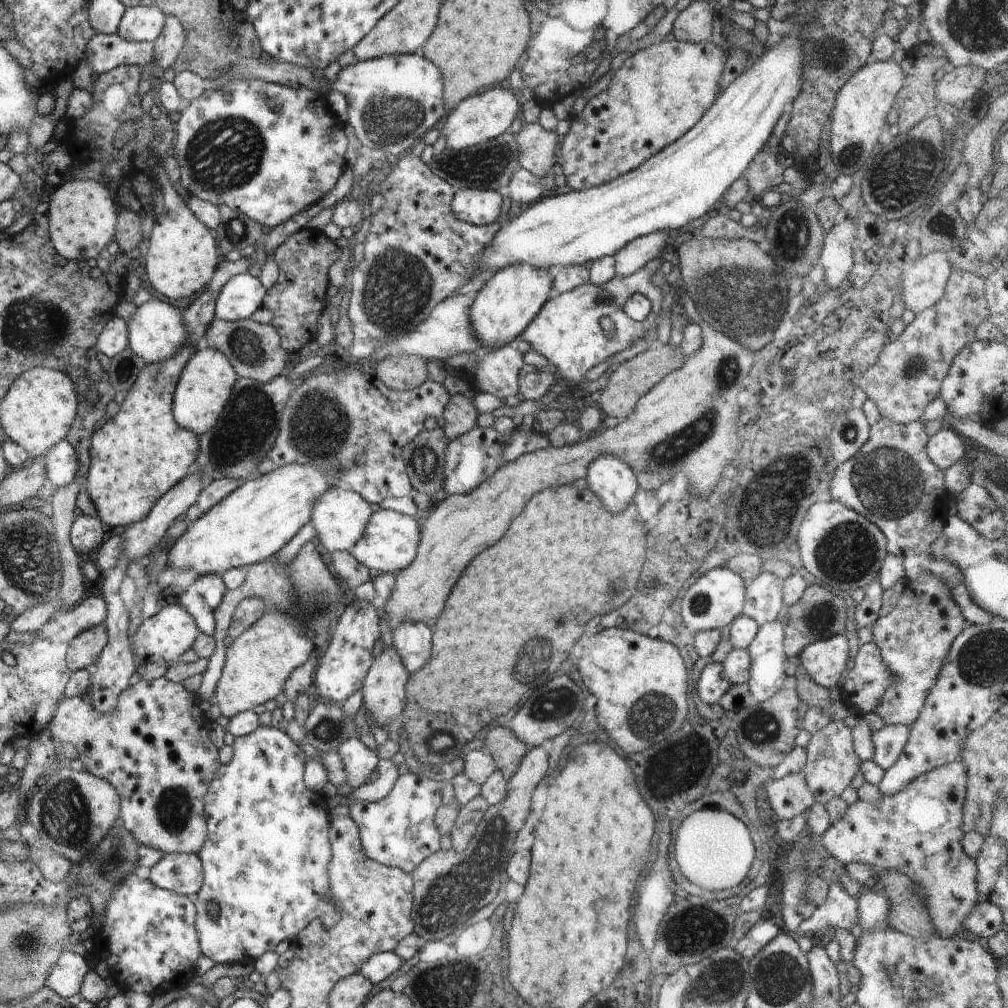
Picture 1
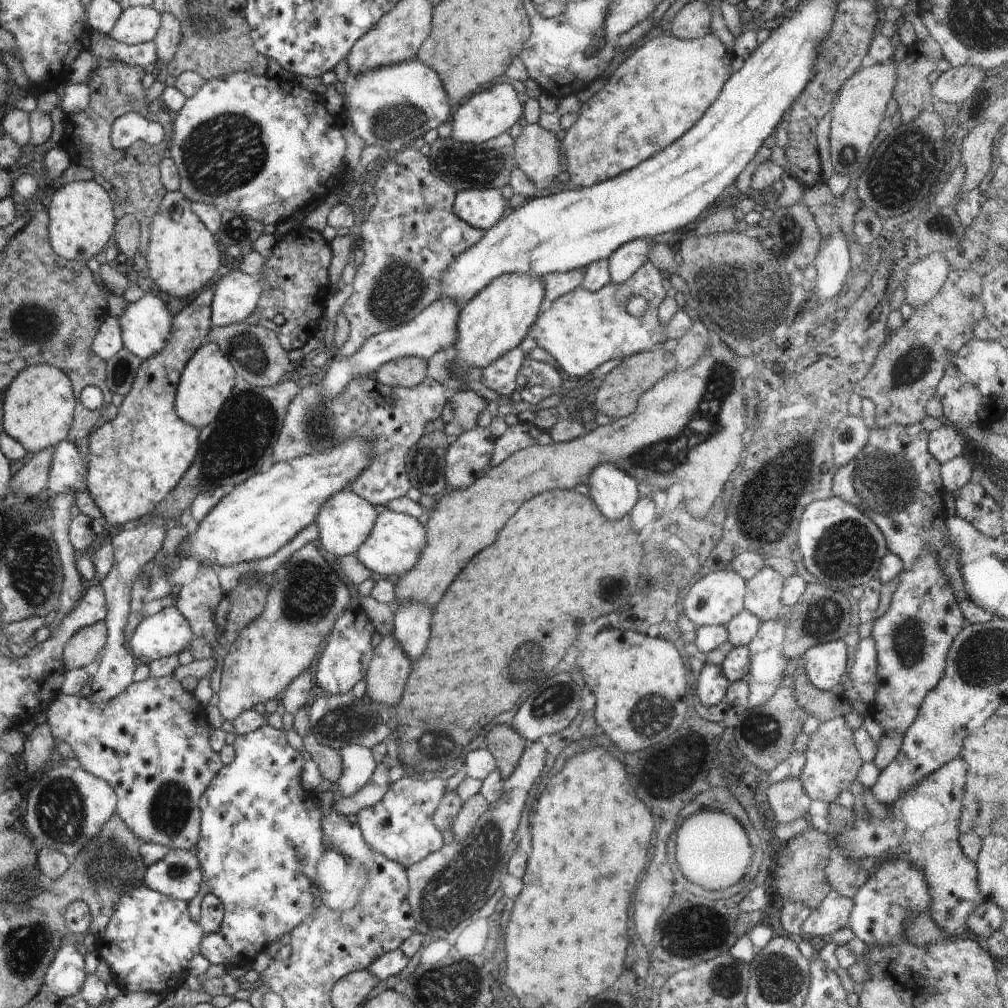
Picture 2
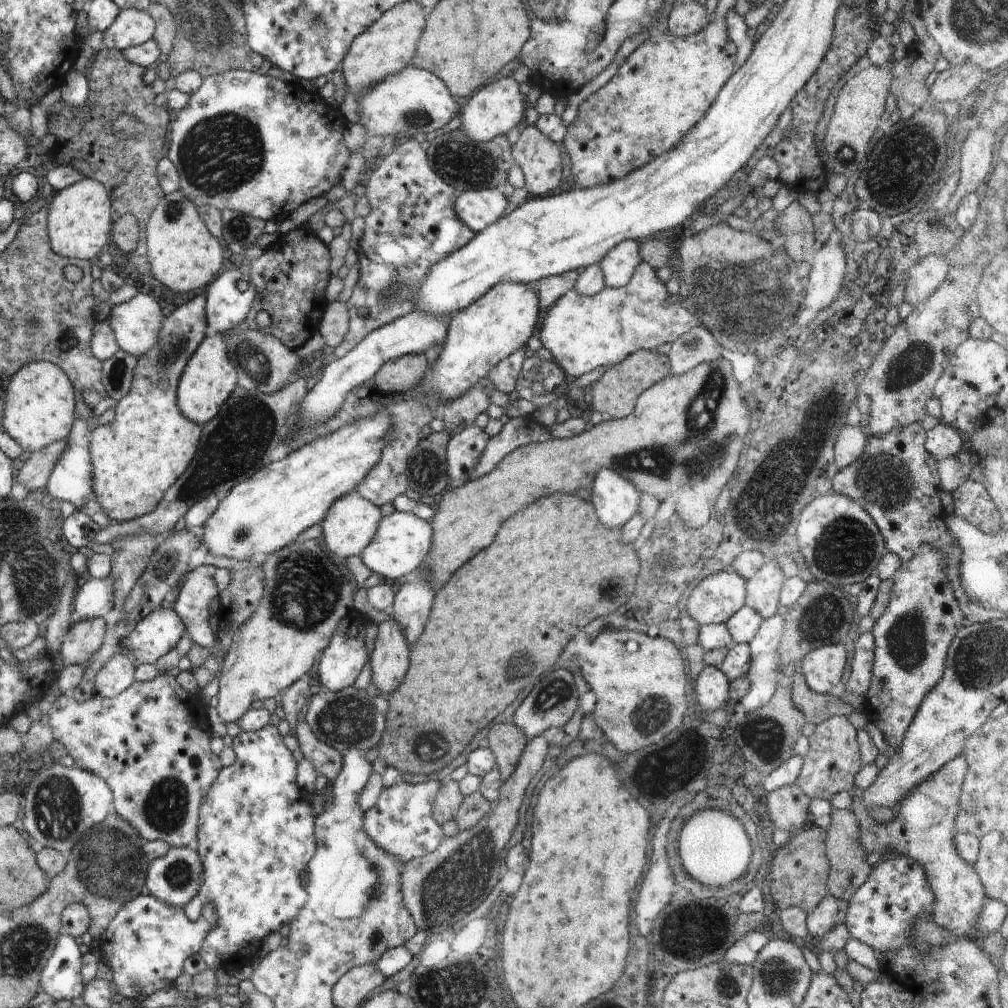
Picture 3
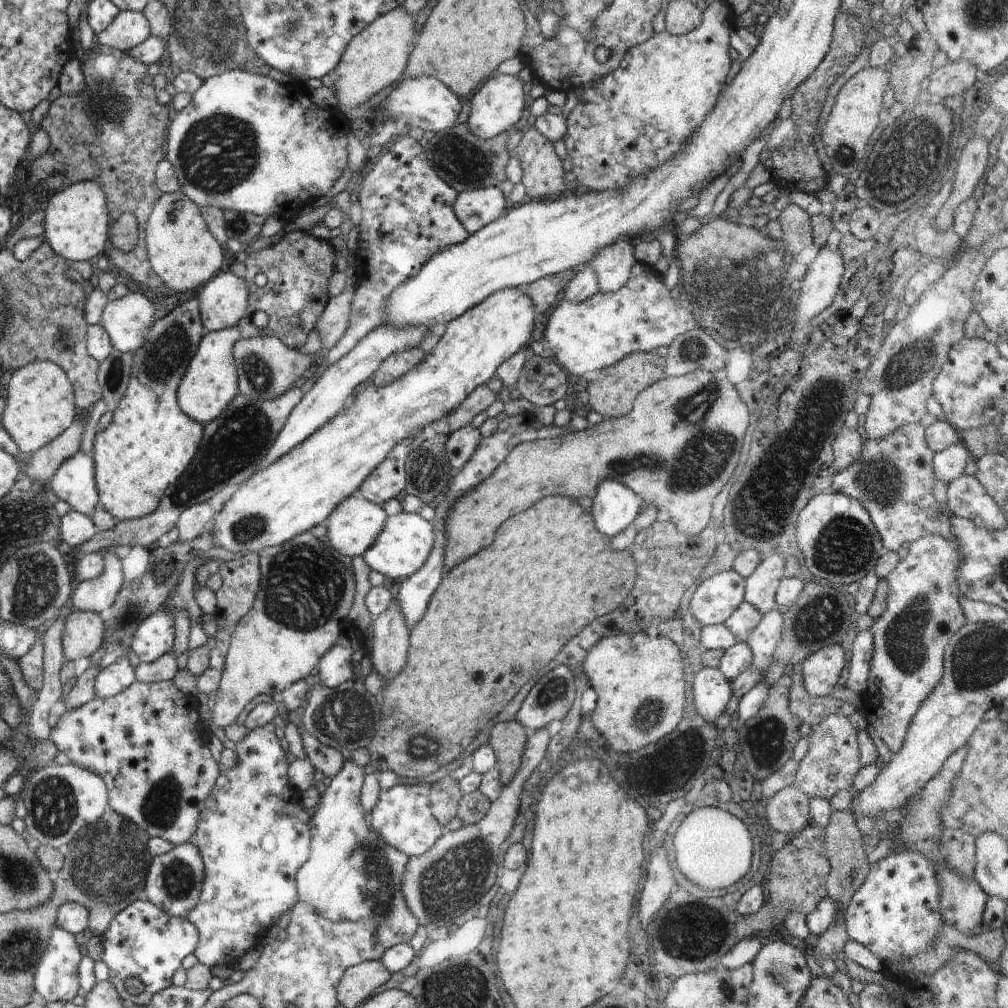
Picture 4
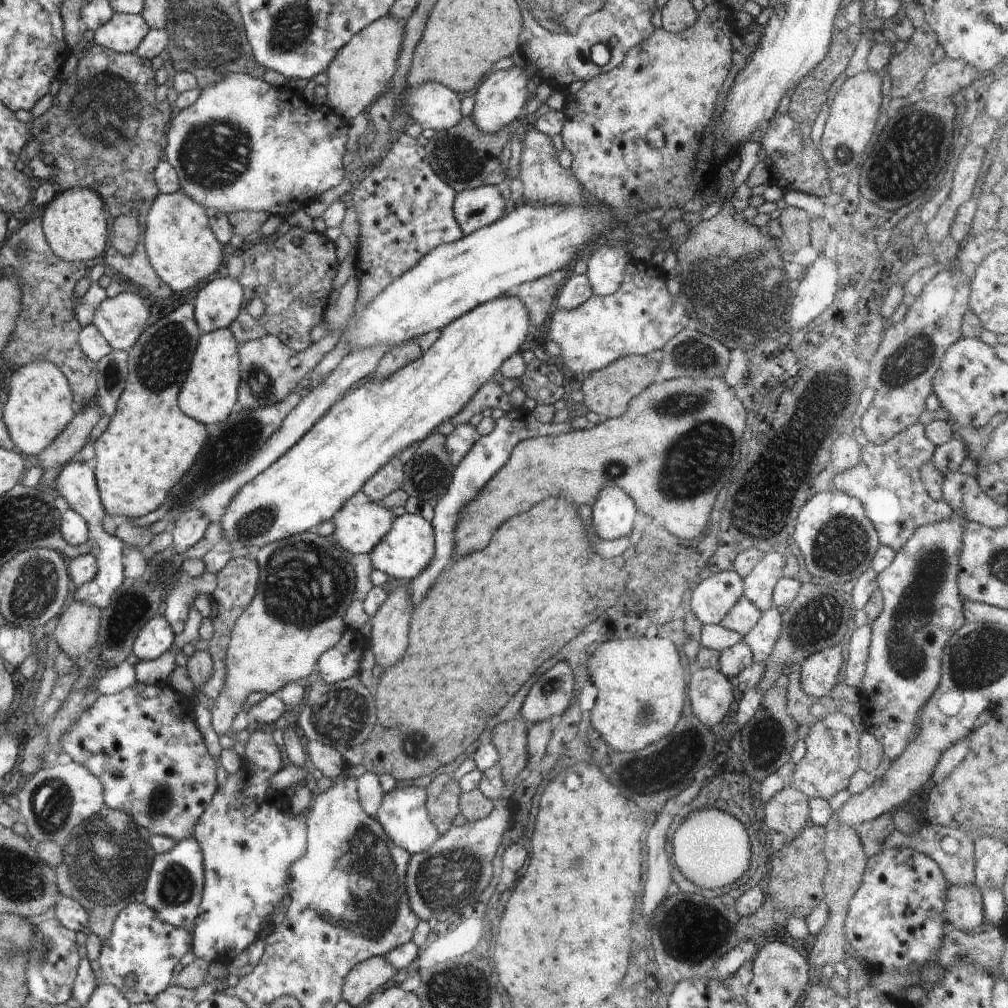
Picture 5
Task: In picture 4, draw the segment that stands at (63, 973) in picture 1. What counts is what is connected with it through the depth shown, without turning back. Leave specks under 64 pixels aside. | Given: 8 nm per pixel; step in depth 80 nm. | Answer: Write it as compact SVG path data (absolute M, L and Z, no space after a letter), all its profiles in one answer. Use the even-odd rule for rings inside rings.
M55 925L35 972L36 992L47 1002L67 1002L79 994L80 950L72 933Z

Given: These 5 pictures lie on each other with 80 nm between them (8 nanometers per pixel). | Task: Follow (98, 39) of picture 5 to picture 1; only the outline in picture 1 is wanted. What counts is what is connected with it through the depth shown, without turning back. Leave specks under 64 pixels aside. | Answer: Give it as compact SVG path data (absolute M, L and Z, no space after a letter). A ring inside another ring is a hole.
M155 4L149 7L127 7L116 33L127 41L152 43L165 27L166 17Z

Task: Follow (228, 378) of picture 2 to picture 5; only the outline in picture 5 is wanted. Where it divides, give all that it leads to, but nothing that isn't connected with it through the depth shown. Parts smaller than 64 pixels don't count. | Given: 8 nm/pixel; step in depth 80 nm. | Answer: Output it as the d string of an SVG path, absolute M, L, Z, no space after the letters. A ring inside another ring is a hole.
M229 327L201 335L189 373L178 395L180 410L186 416L212 426L223 423L238 408L237 392L241 379L238 345Z

